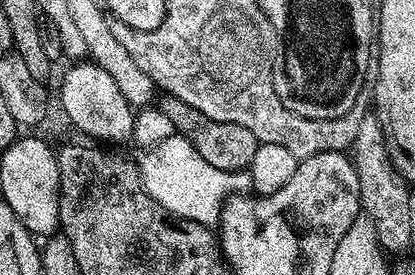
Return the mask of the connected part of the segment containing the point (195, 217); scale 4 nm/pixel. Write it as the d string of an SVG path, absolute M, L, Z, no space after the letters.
M175 133L158 146L147 150L145 155L146 192L155 201L181 219L196 221L208 228L213 228L219 222L224 173L216 169L216 165L208 165L208 161L204 161L204 157L200 157L200 153L192 149L192 145L183 135Z

